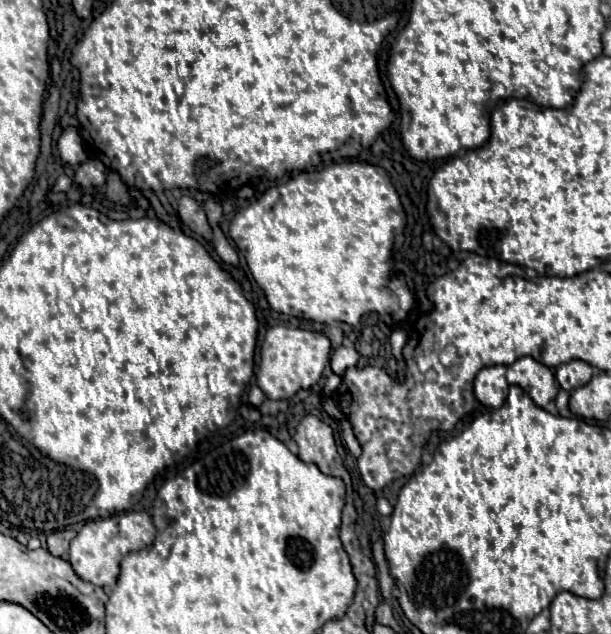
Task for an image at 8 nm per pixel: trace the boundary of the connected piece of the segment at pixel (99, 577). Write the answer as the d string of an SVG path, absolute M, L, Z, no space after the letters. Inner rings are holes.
M126 511L98 521L86 521L80 533L70 543L70 565L76 575L88 583L104 589L114 589L120 575L120 561L130 551L140 551L148 547L156 537L156 527L152 517L144 511Z

